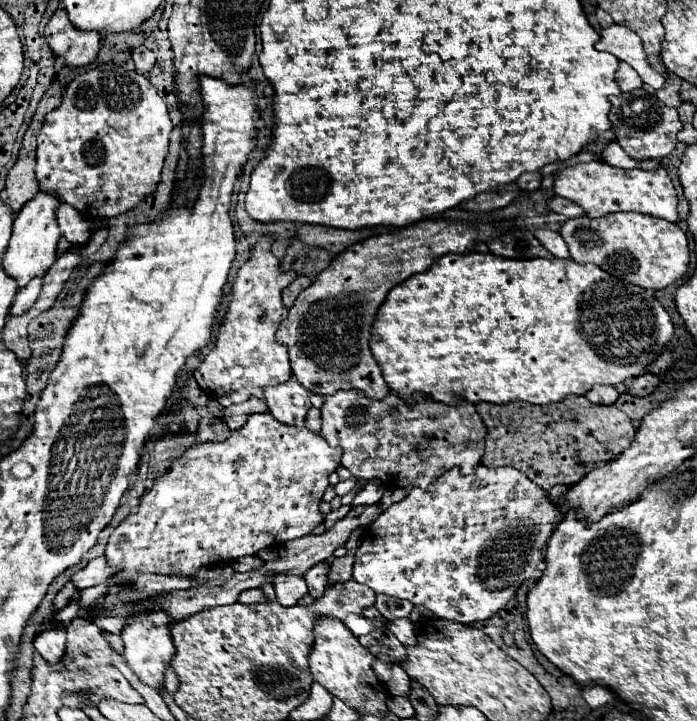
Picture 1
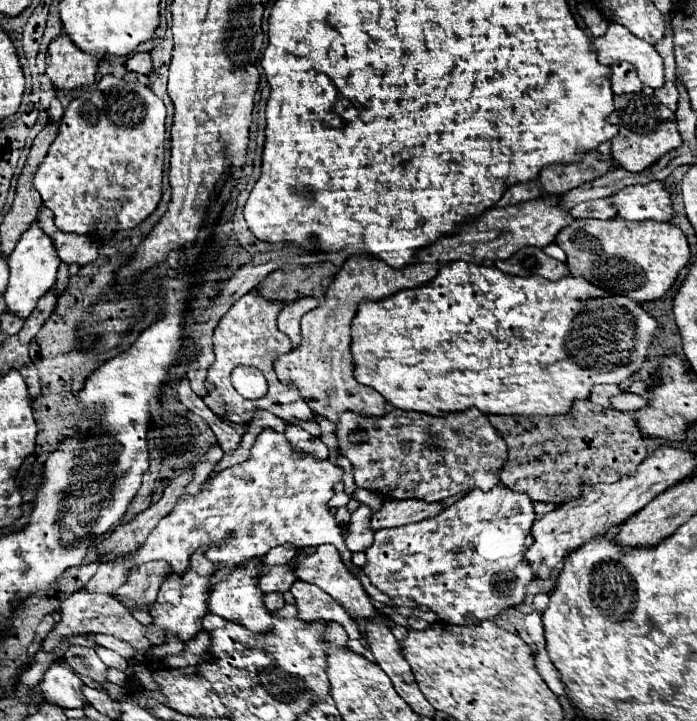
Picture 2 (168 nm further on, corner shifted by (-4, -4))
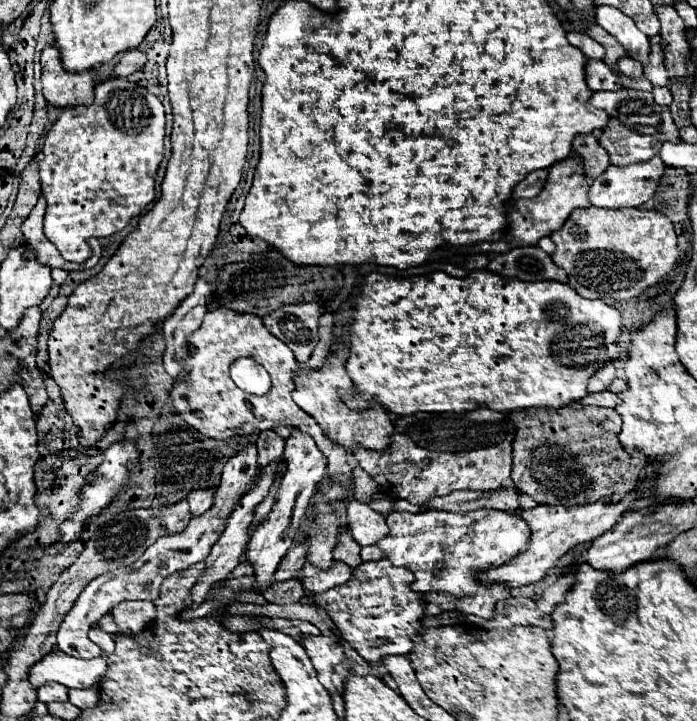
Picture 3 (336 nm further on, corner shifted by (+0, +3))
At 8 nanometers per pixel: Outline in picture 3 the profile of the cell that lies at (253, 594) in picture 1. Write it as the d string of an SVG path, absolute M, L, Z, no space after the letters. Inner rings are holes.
M287 580L287 582L277 582L273 586L269 586L263 592L267 602L273 604L291 604L291 602L299 602L305 596L305 588L299 580Z

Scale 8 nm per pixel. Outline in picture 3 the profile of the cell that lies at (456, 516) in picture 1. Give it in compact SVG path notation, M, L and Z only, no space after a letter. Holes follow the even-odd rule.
M485 508L467 514L447 514L441 510L416 514L393 512L387 516L387 526L391 532L379 540L377 546L393 564L405 566L415 574L415 582L411 584L413 590L453 594L459 598L455 602L459 612L485 620L495 616L495 604L501 598L509 598L511 590L501 584L493 584L493 588L477 584L477 572L509 562L513 556L523 552L529 542L529 526L525 526L525 520L515 512L487 512ZM437 562L443 562L443 570L433 576Z

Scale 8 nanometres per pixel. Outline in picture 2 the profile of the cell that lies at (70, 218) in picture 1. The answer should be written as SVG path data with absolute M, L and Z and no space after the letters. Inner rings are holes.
M47 207L41 209L39 223L41 223L41 229L53 239L53 245L57 247L57 253L63 263L87 265L97 259L97 243L89 239L89 235L59 231L53 223L53 213Z

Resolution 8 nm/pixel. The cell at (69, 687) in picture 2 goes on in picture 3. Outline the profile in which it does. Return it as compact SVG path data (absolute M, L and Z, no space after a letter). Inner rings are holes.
M45 684L39 688L39 700L49 702L67 702L67 688L63 684Z

